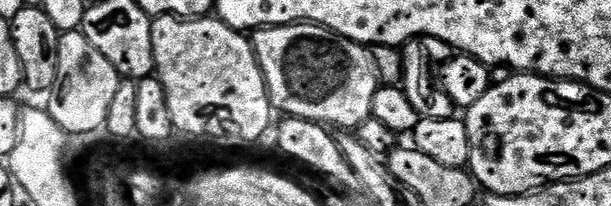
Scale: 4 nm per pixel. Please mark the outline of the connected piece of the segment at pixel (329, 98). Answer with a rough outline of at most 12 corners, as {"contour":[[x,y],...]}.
{"contour":[[320,24],[250,39],[277,113],[336,130],[372,115],[371,51]]}

